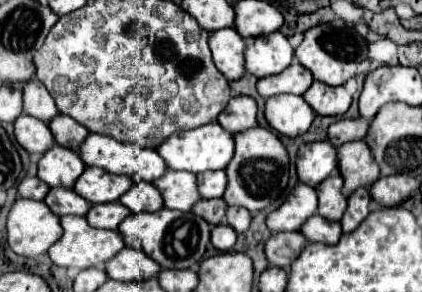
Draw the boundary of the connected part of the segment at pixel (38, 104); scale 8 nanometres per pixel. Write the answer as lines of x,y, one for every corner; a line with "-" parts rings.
32,78
26,82
26,86
22,90
22,102
24,102
24,106
22,106
24,114
34,116
46,124
58,114
58,108
54,104
52,96
42,86
42,82
38,82
38,78

